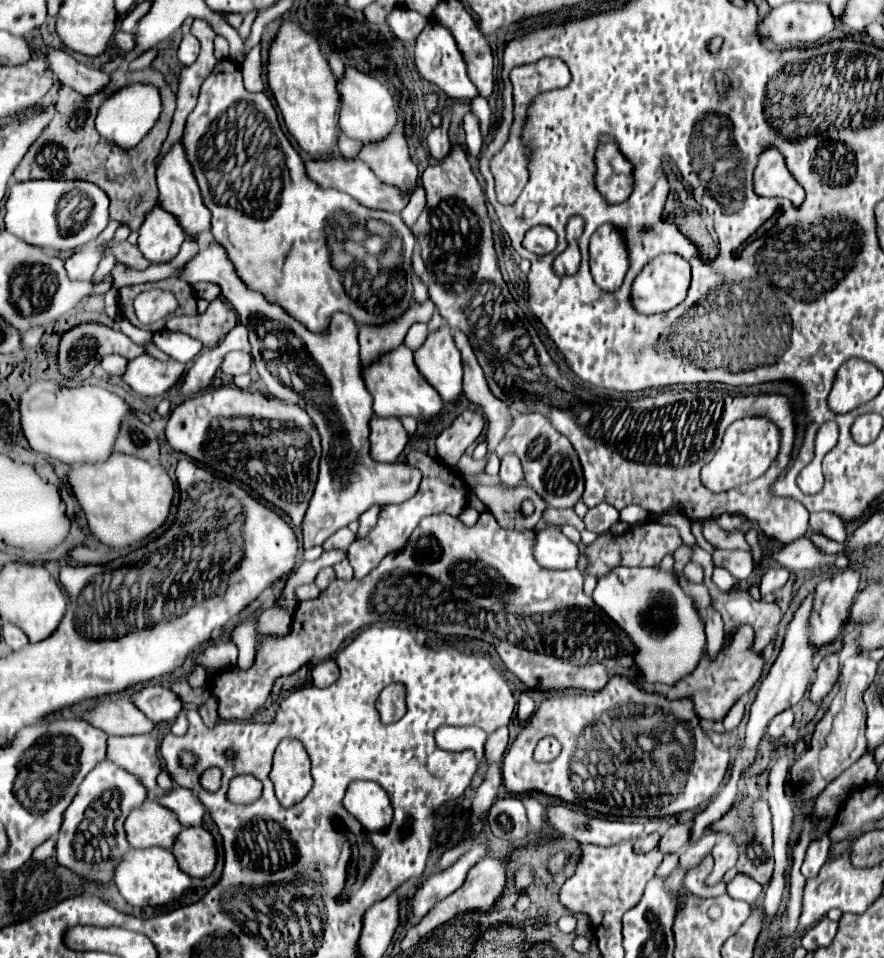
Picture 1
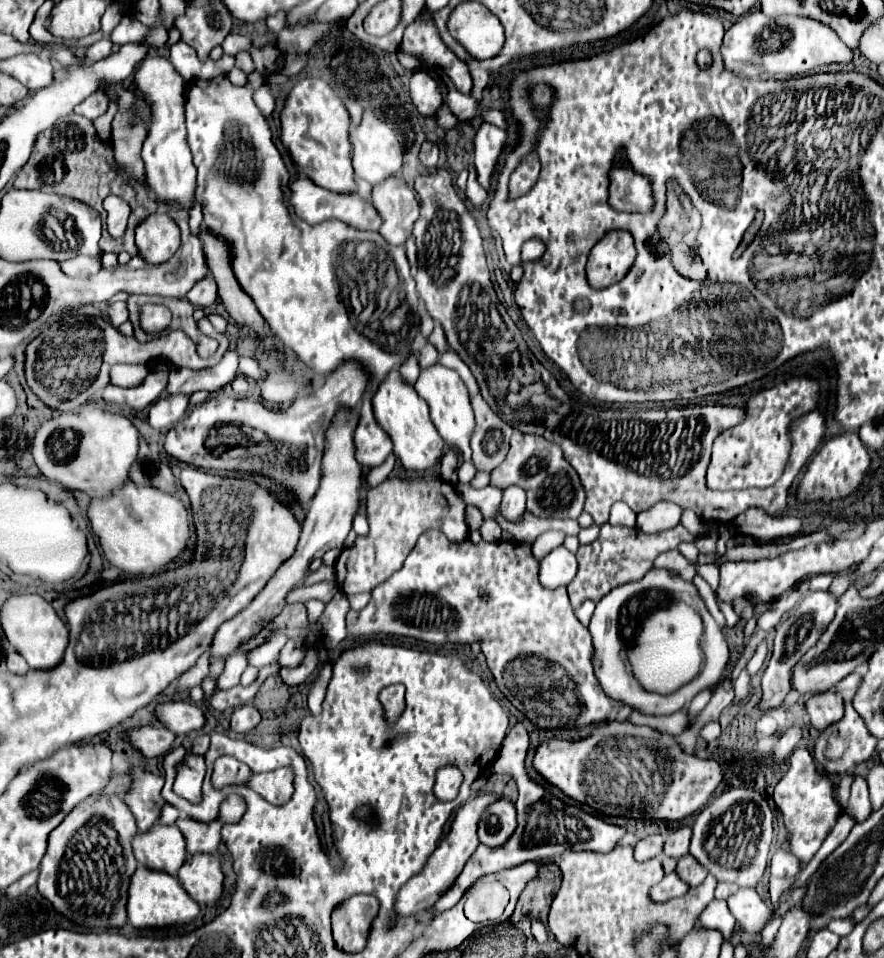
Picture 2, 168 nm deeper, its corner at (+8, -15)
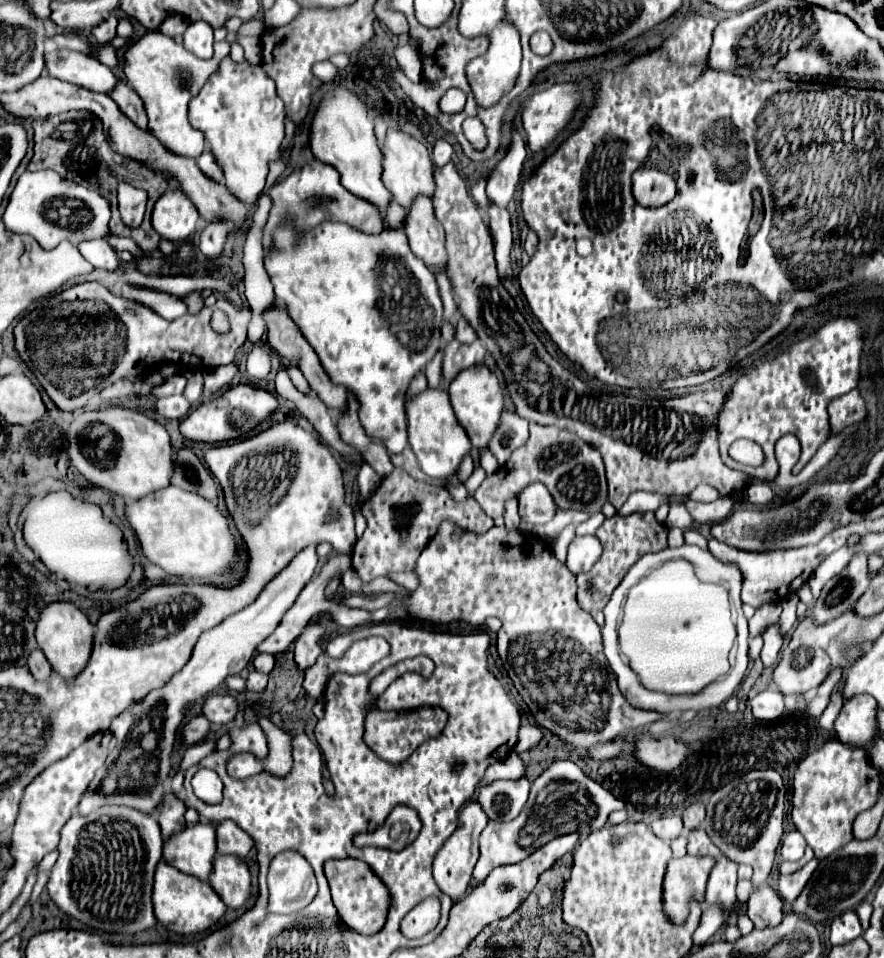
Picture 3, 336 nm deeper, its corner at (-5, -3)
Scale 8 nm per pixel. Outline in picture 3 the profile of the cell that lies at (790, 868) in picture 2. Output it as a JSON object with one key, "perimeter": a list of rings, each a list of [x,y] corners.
{"perimeter":[[[792,831],[792,833],[788,833],[788,835],[784,837],[780,855],[782,855],[782,859],[786,859],[786,861],[798,861],[798,859],[804,855],[804,849],[806,849],[804,837],[802,837],[798,831]]]}

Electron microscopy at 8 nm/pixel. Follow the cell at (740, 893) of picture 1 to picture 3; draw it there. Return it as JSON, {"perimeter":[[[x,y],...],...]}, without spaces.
{"perimeter":[[[770,885],[752,889],[746,905],[748,905],[748,917],[756,929],[776,927],[784,917],[784,901]]]}

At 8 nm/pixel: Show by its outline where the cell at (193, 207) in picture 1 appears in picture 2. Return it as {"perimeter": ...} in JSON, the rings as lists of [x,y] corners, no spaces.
{"perimeter":[[[155,55],[145,57],[135,71],[135,87],[141,91],[143,99],[151,107],[151,127],[143,143],[143,161],[147,167],[147,183],[157,195],[161,205],[167,205],[167,199],[179,199],[179,203],[191,205],[191,195],[195,193],[195,165],[193,155],[187,147],[187,131],[185,131],[185,93],[187,83],[175,71],[173,63],[167,57]]]}

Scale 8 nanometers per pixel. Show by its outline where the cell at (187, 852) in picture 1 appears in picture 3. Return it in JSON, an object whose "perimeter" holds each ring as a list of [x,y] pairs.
{"perimeter":[[[216,855],[214,863],[212,863],[212,875],[208,877],[208,883],[212,889],[218,891],[220,899],[226,903],[226,907],[230,909],[238,909],[246,903],[246,899],[250,897],[250,871],[244,859],[236,857],[236,855]]]}

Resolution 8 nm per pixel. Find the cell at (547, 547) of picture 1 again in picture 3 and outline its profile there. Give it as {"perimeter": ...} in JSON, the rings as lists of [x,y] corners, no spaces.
{"perimeter":[[[574,537],[574,541],[568,545],[566,555],[566,567],[578,575],[588,571],[600,557],[602,547],[596,537]]]}

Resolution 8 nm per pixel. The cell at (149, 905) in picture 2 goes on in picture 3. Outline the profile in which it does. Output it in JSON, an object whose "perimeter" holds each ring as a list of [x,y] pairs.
{"perimeter":[[[164,859],[156,865],[152,905],[154,905],[154,915],[156,915],[158,923],[180,935],[202,933],[226,913],[226,905],[216,895],[216,891],[208,885],[208,881],[192,879],[192,875],[184,875],[182,871],[168,867],[168,863],[164,863]]]}

